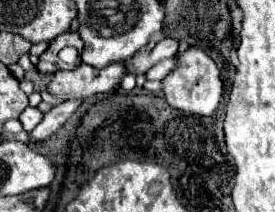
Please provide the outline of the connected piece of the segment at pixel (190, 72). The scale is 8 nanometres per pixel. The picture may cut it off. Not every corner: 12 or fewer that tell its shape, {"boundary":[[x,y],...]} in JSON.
{"boundary":[[200,47],[178,53],[162,79],[168,105],[212,115],[224,87]]}

